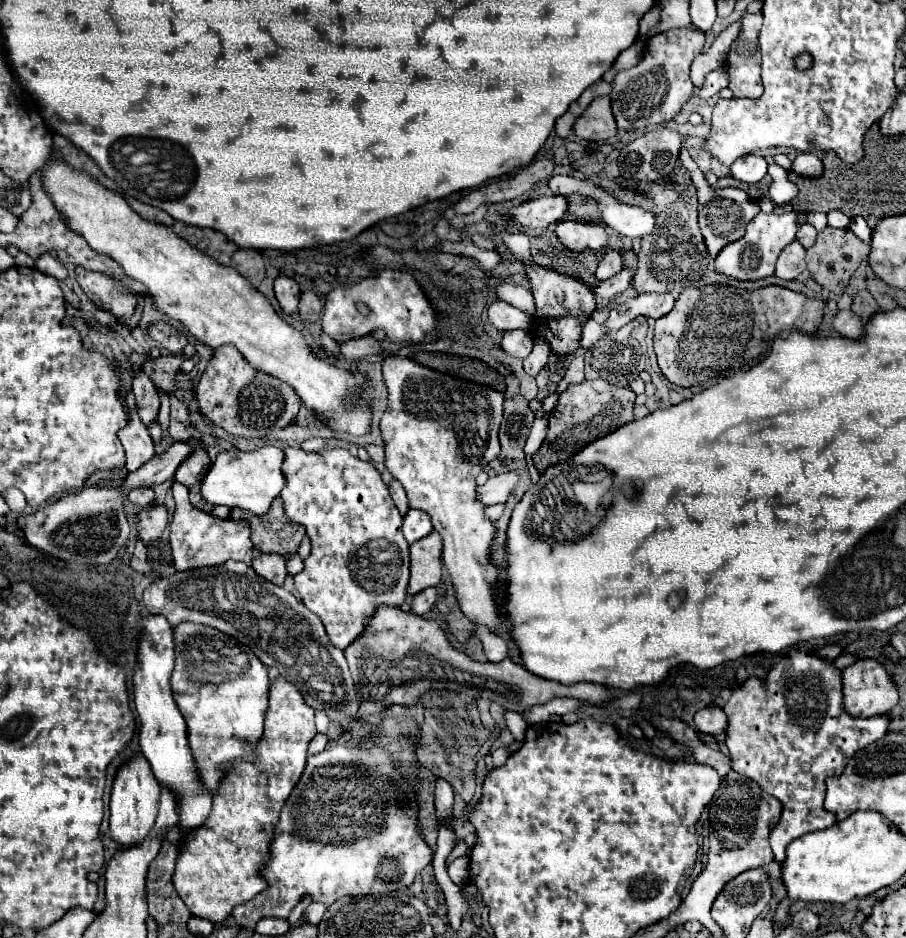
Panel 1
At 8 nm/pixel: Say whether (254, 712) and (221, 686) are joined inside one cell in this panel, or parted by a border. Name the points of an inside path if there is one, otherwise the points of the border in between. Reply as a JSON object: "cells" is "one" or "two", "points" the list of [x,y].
{"cells":"one","points":[[242,710]]}

